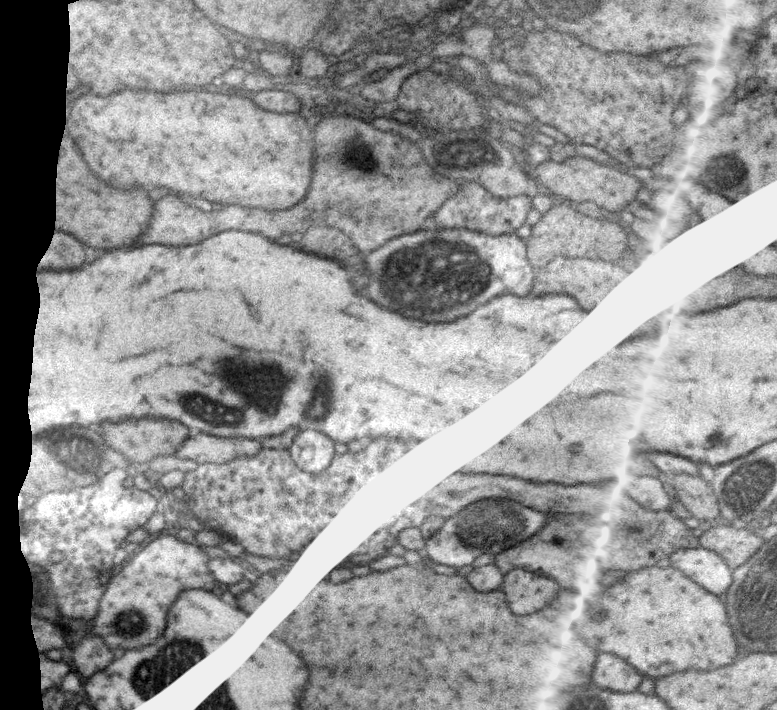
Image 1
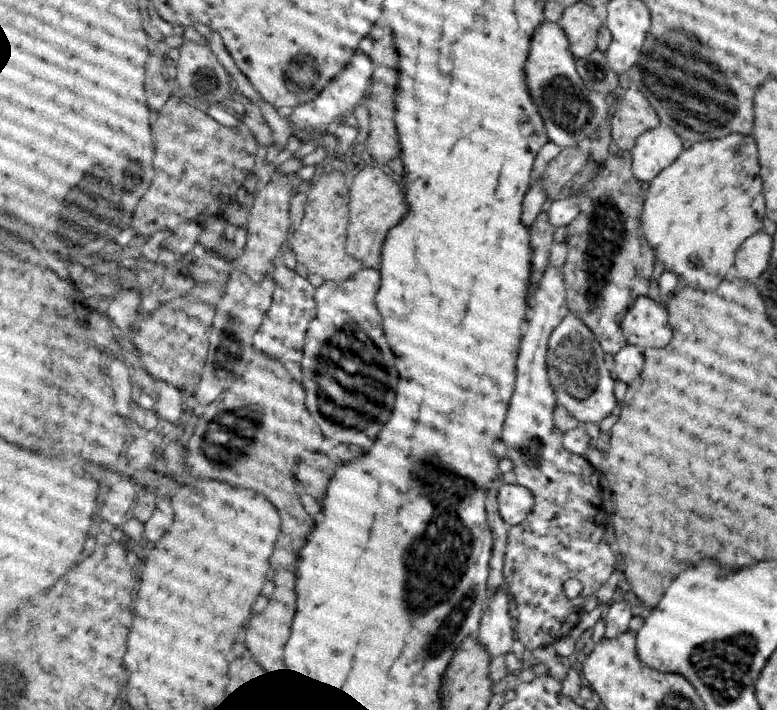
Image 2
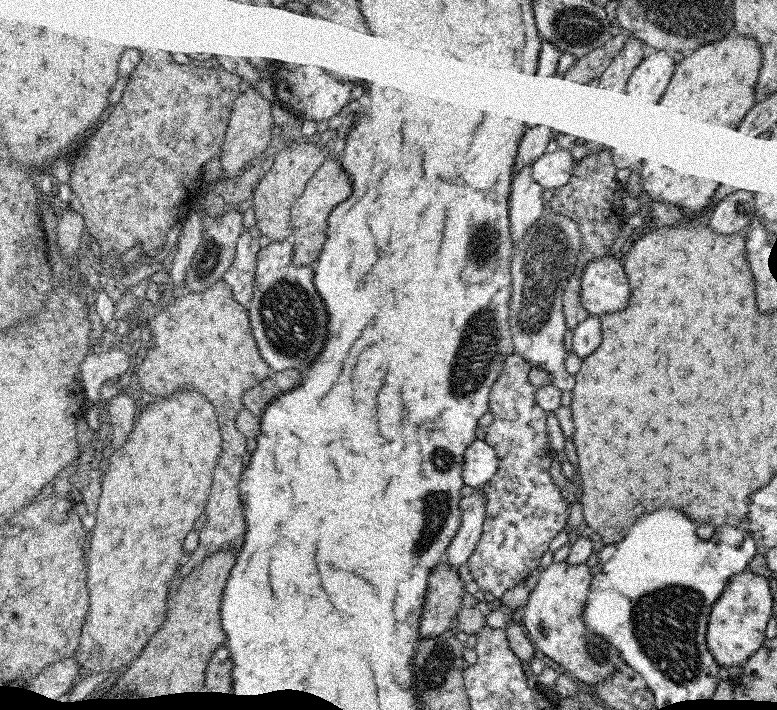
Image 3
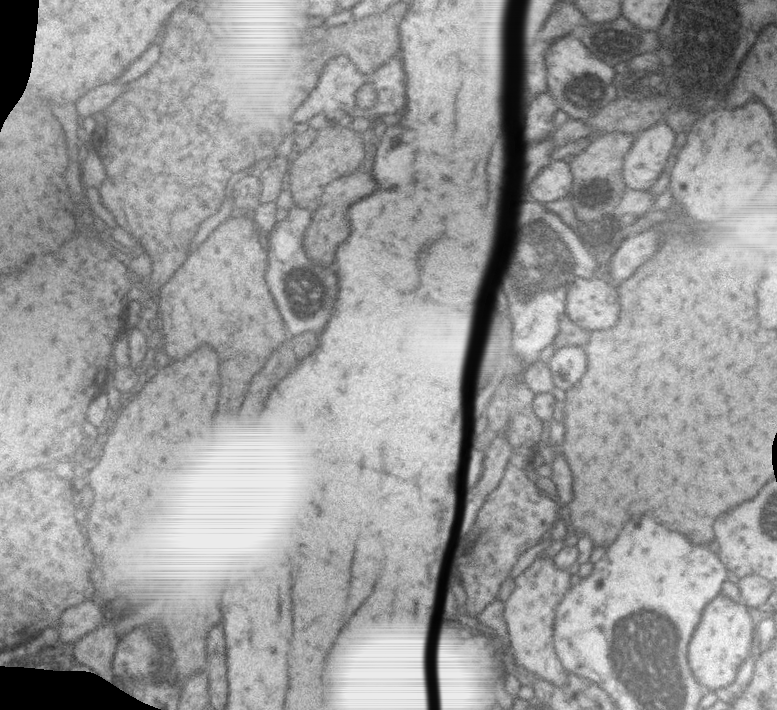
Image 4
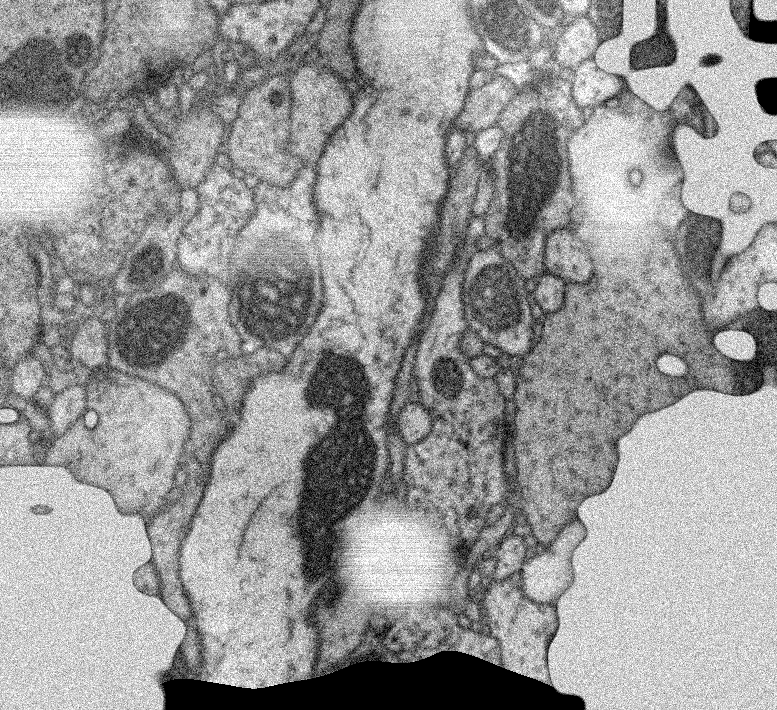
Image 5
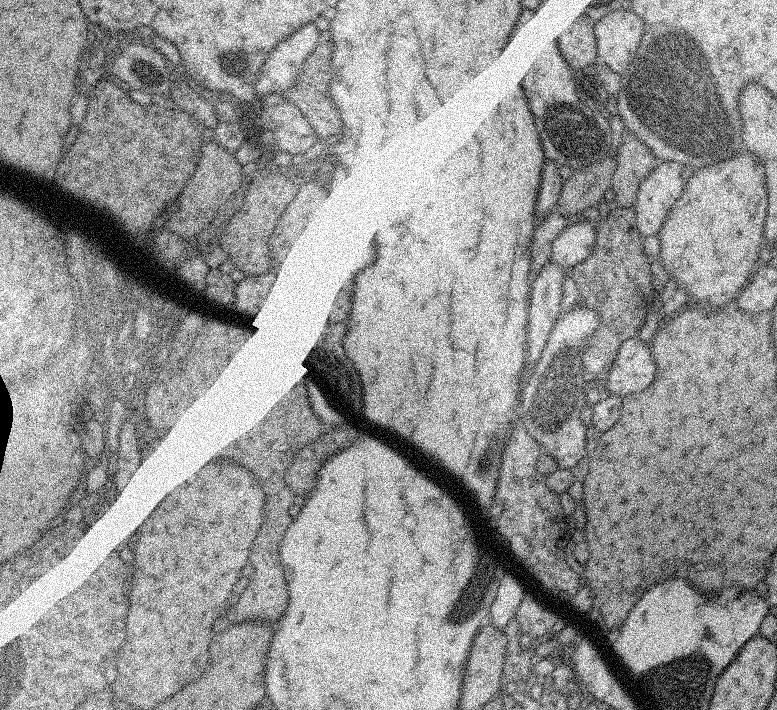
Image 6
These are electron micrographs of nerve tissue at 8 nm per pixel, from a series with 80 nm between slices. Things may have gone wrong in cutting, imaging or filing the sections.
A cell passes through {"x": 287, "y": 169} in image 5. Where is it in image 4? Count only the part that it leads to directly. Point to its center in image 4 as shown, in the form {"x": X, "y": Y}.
{"x": 340, "y": 152}

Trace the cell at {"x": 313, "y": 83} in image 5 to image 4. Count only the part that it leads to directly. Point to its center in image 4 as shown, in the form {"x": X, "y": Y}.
{"x": 329, "y": 231}

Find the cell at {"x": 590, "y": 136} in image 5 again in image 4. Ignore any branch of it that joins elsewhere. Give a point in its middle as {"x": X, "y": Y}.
{"x": 729, "y": 155}

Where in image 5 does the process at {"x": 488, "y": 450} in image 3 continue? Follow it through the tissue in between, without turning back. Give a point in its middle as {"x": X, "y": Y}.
{"x": 415, "y": 423}

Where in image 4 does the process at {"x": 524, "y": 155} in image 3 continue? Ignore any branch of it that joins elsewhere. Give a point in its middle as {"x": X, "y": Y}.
{"x": 540, "y": 126}

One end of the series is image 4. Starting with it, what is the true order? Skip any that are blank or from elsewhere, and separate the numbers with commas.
4, 3, 6, 1, 2, 5

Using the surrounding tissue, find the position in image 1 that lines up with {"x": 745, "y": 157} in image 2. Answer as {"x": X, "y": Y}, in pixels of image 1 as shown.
{"x": 710, "y": 648}

